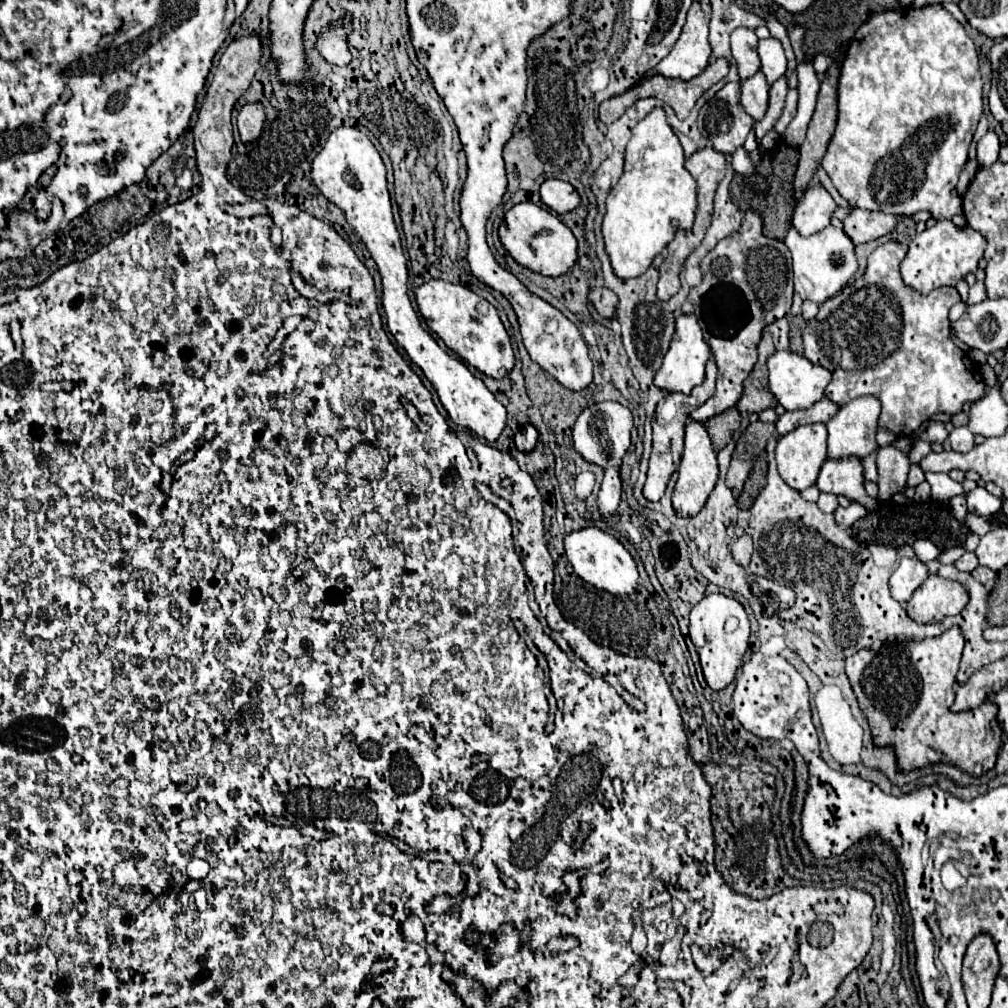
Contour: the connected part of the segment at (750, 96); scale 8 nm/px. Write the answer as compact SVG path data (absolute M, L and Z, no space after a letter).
M761 71L755 77L741 83L741 105L755 121L759 121L767 109L767 95L769 85Z

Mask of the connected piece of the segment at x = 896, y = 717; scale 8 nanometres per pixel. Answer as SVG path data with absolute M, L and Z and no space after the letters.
M949 629L947 633L919 641L919 643L893 643L883 645L877 653L869 649L861 649L853 657L845 661L845 673L851 681L853 693L859 701L861 713L867 717L873 743L877 747L891 747L897 759L897 767L901 773L911 773L915 769L935 765L935 763L949 763L959 767L971 777L981 777L995 767L997 753L1001 747L1001 727L997 723L997 709L995 703L983 703L975 711L965 713L951 713L951 705L955 699L953 683L959 671L963 653L963 635L959 629Z

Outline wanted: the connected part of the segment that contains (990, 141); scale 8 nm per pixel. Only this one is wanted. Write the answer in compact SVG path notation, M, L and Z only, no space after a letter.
M987 131L979 143L977 143L977 159L979 159L979 167L983 165L991 165L999 159L999 135L995 131Z

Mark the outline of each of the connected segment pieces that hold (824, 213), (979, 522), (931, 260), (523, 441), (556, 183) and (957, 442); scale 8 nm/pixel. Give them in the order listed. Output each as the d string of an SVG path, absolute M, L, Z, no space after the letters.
M813 185L805 191L803 199L795 207L793 213L793 227L799 231L799 235L807 237L817 233L819 229L827 227L831 221L831 213L836 209L837 203L833 197L825 191L823 185Z
M967 513L967 527L975 533L975 535L979 535L979 537L983 537L991 527L989 527L989 523L983 519L983 517L977 517L977 515L973 515L973 513Z
M937 221L909 243L907 255L901 261L901 277L907 287L915 289L921 295L927 295L939 287L955 287L969 273L977 271L977 263L983 257L985 243L985 235L971 229L969 225L955 227L953 221Z
M523 425L515 433L515 445L519 451L531 451L537 443L537 429L533 425Z
M547 179L539 187L539 197L541 203L547 205L549 209L557 213L567 213L573 211L579 205L579 195L571 187L571 183L561 181L561 179Z
M955 427L949 433L949 447L957 453L967 453L973 449L973 433L969 431L969 427Z

